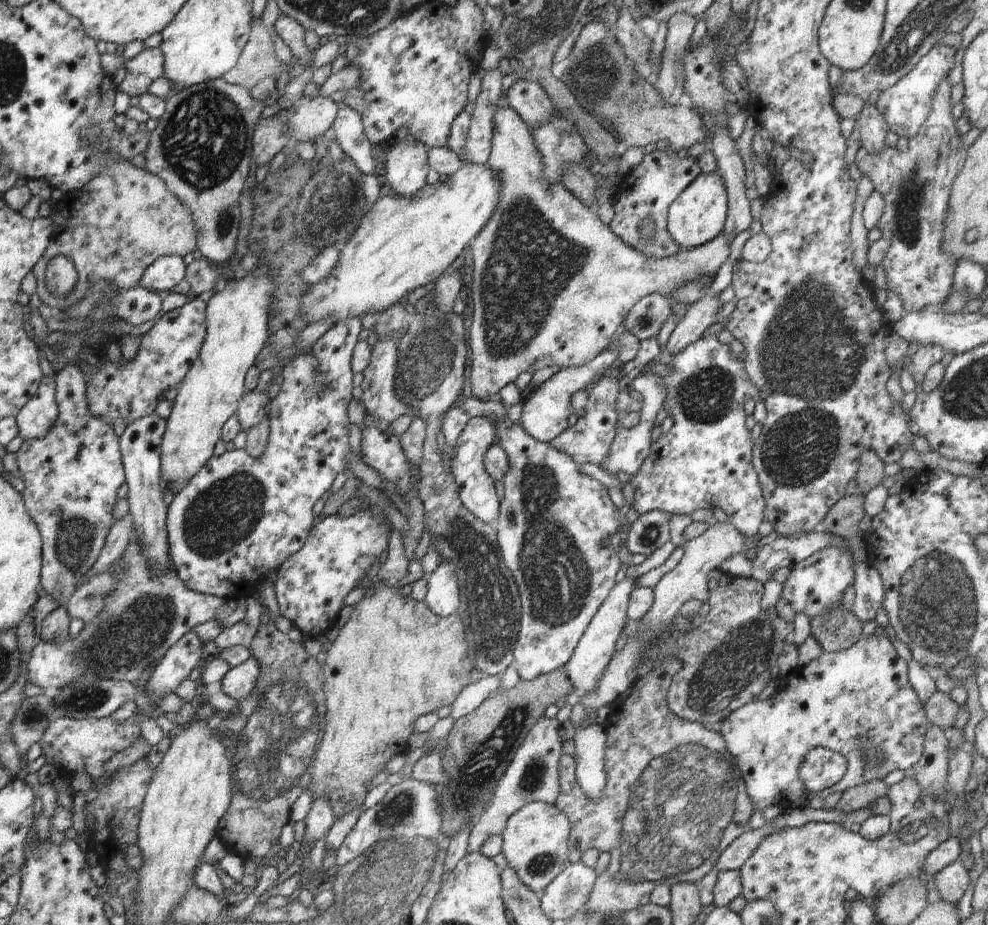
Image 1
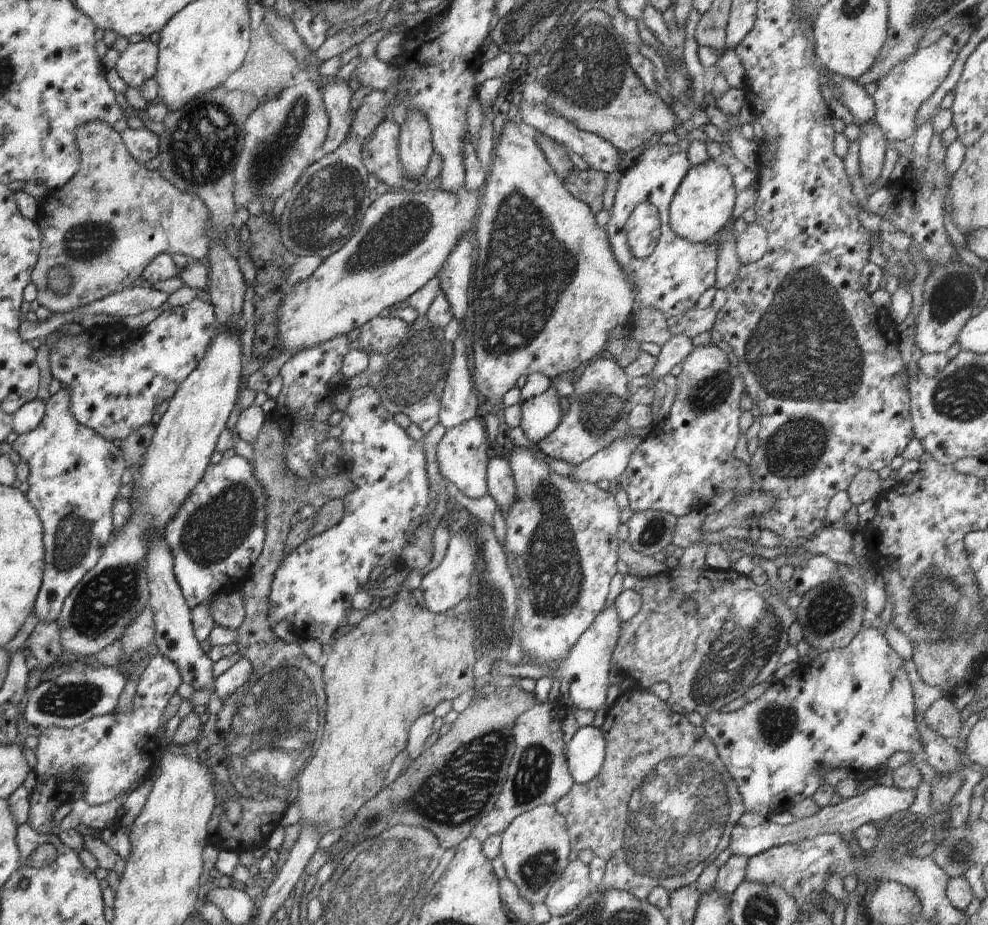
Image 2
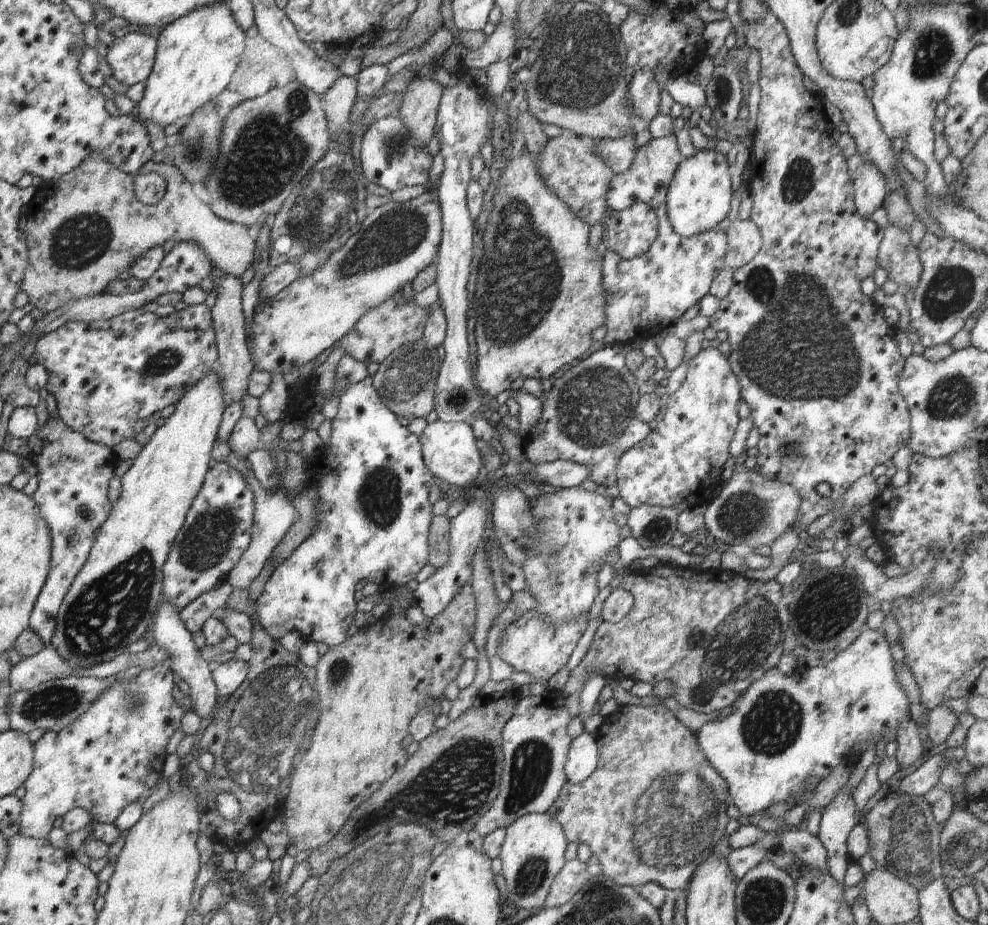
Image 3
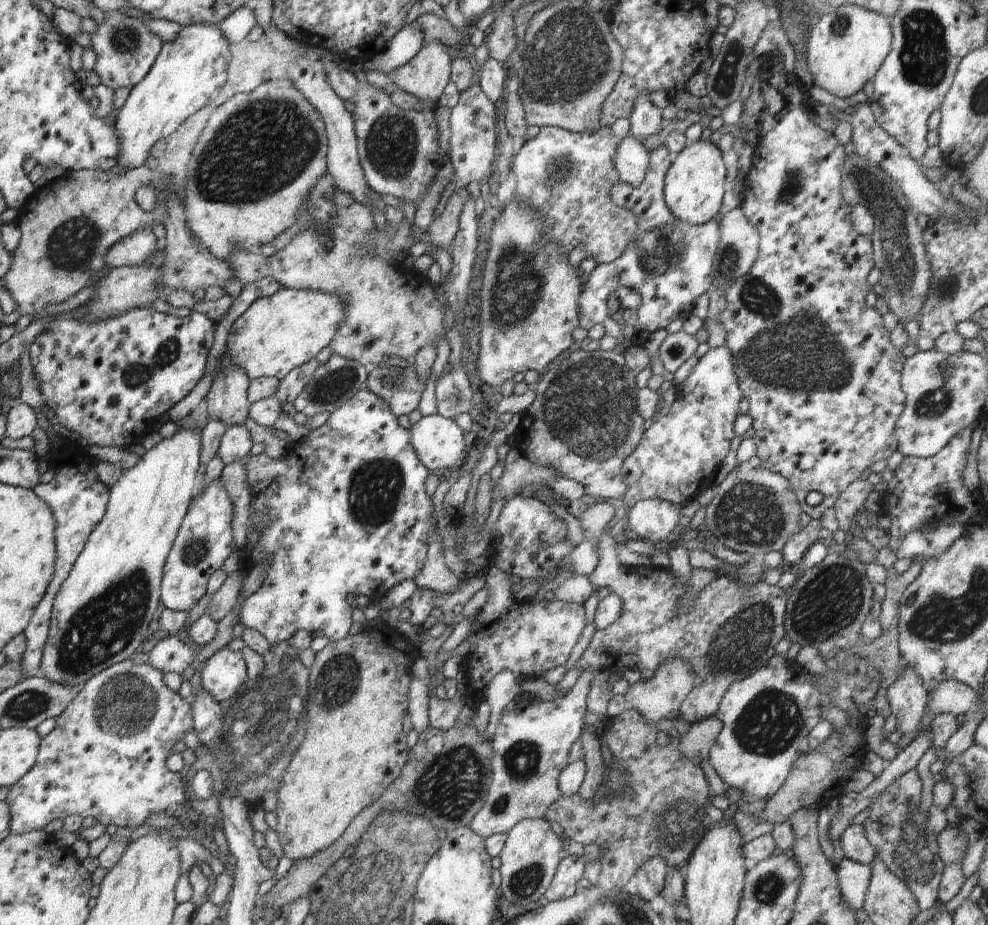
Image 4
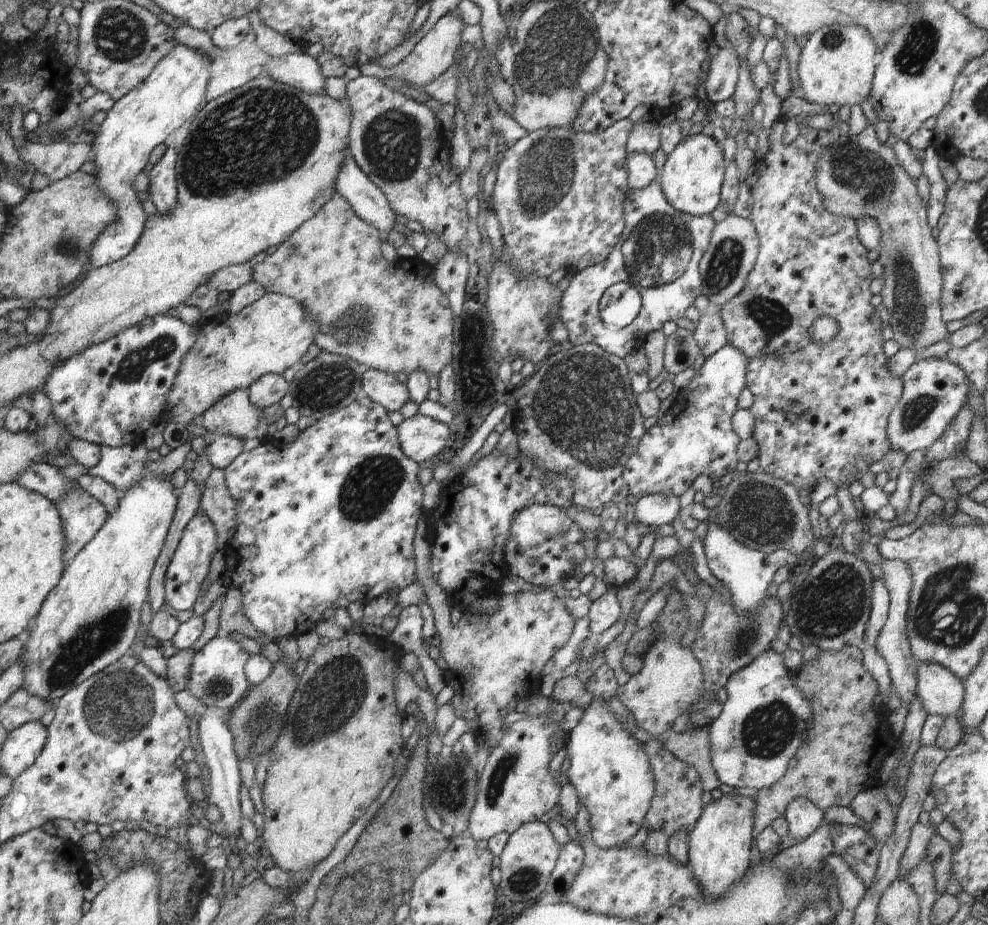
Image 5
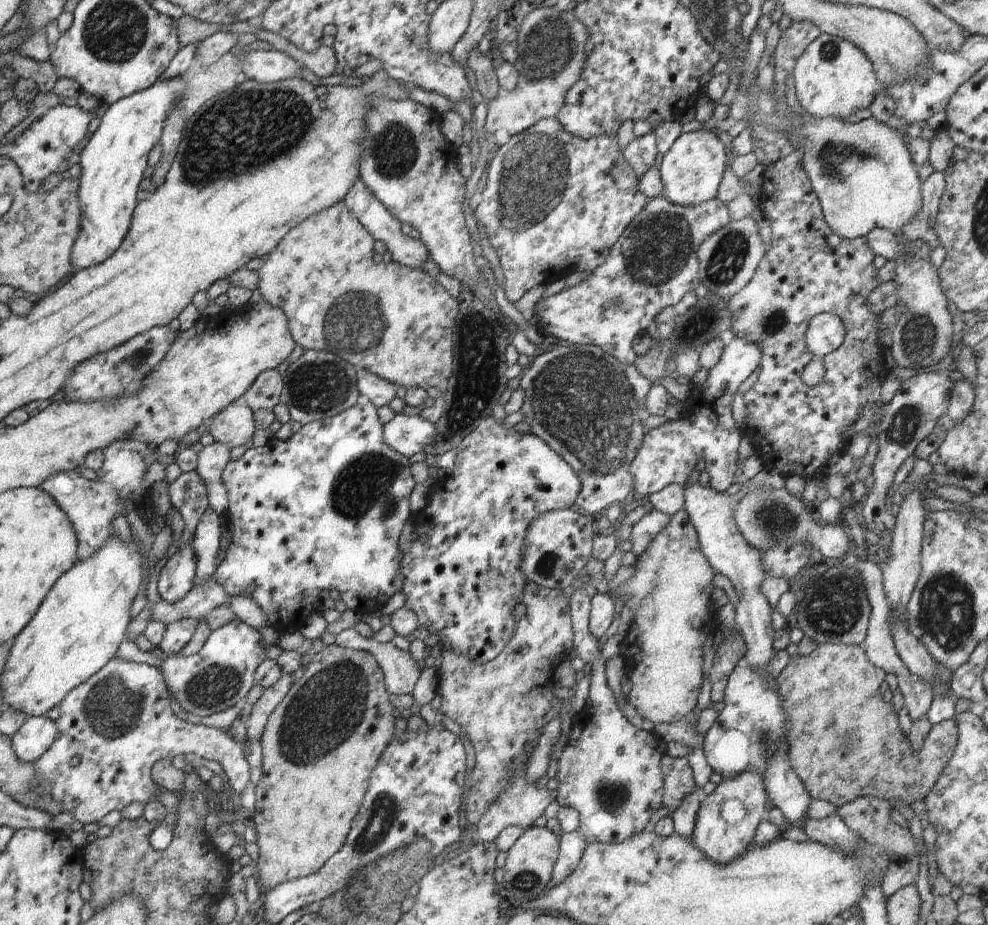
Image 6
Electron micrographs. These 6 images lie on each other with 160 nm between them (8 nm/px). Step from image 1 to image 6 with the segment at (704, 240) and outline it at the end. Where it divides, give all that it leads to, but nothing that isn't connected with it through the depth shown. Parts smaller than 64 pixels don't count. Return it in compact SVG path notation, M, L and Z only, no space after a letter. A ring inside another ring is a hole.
M702 128L696 132L682 134L664 154L659 168L664 196L672 204L698 206L716 199L720 183L727 169L725 145L715 132Z

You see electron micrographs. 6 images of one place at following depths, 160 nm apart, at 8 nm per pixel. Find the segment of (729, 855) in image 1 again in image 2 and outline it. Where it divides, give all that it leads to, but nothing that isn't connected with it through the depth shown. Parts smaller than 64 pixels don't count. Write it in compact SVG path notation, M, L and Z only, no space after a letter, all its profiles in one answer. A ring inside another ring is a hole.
M876 785L853 798L844 799L839 804L822 807L819 812L811 817L795 818L794 822L775 819L774 821L766 820L765 823L755 827L736 824L731 832L729 848L732 854L744 855L751 859L753 856L771 848L802 842L806 839L816 838L818 835L855 833L864 824L876 823L880 820L886 820L886 818L890 818L894 814L909 811L909 808L914 804L916 795L912 790L902 790L894 785Z

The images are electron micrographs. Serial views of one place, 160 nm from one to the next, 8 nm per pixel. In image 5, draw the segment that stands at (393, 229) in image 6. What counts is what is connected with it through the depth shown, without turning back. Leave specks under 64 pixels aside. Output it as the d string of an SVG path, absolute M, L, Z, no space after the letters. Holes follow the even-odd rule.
M348 150L345 151L344 156L345 159L335 182L336 190L349 202L358 218L366 221L382 234L389 233L395 225L396 214L390 208L386 195L360 170L356 161L348 154Z

